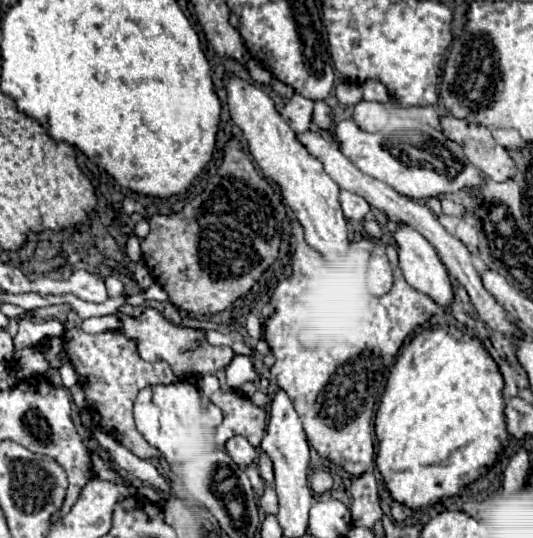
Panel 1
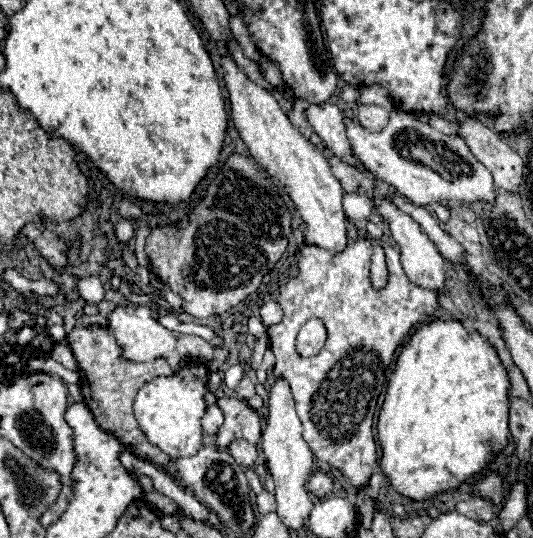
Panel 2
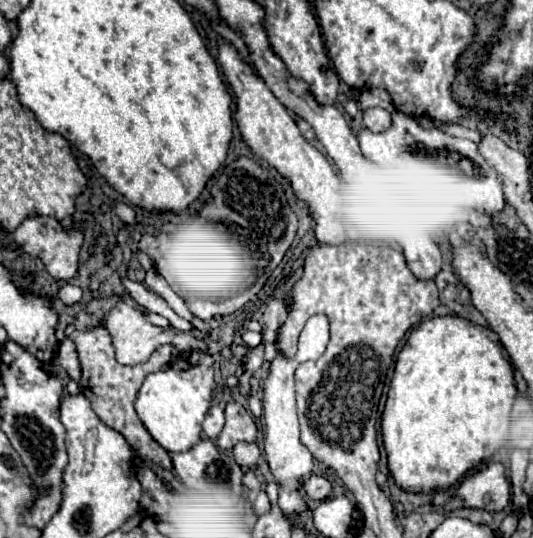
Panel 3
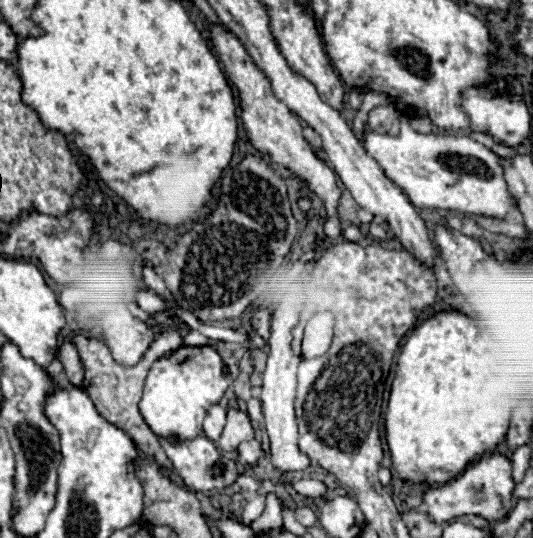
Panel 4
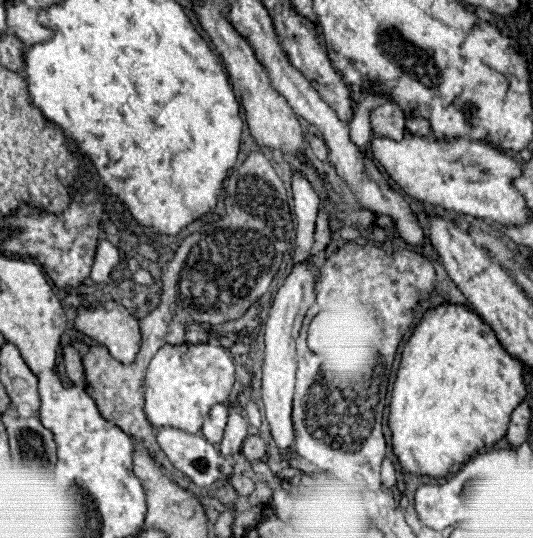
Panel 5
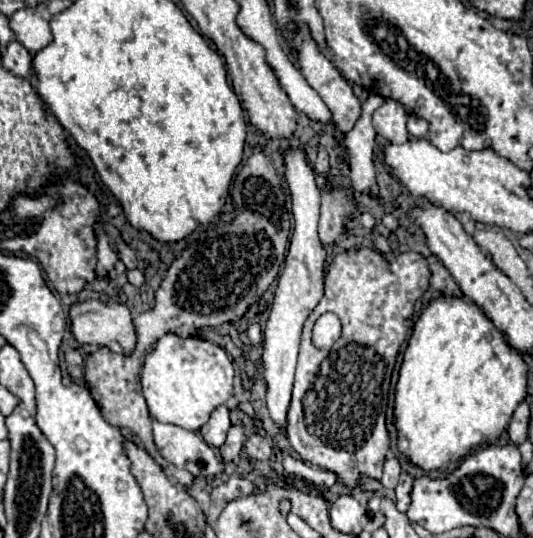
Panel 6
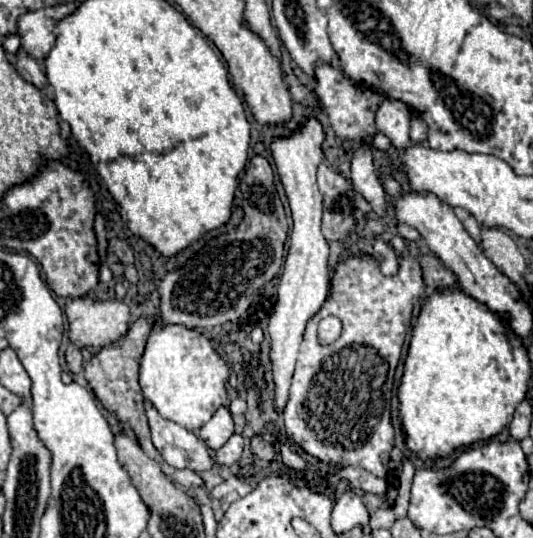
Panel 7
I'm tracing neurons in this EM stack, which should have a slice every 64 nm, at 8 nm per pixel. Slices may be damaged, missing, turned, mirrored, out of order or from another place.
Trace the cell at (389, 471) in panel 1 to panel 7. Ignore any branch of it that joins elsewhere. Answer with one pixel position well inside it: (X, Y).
(465, 374)

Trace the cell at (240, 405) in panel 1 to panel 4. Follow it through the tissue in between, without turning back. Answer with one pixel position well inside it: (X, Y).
(238, 425)

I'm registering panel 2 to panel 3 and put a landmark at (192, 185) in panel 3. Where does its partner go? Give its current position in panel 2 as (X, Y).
(192, 185)

